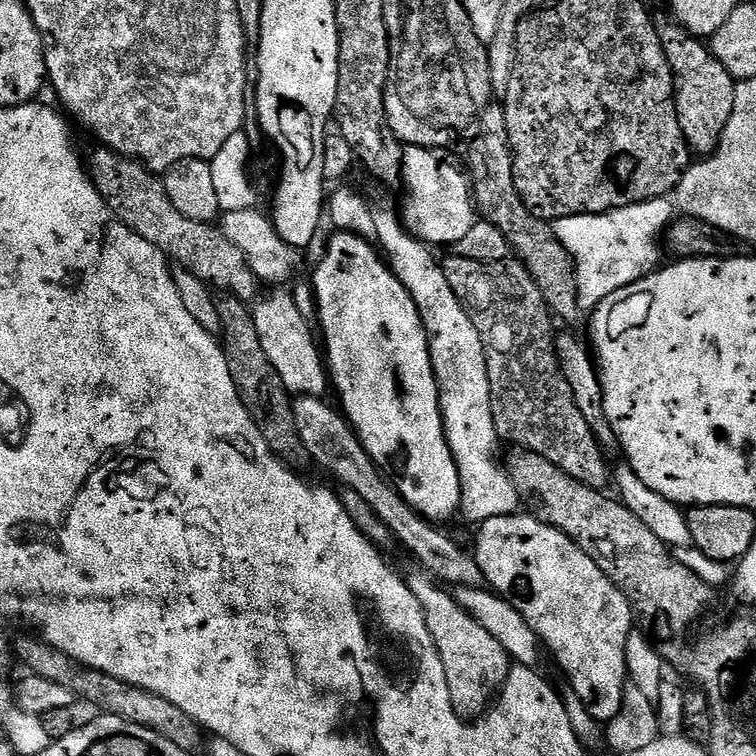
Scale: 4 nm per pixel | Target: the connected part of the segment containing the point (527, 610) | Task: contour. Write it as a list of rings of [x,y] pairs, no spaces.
[[[513,514],[511,516],[499,516],[498,518],[490,518],[479,525],[476,536],[476,548],[474,547],[474,555],[478,566],[484,575],[484,584],[487,585],[492,592],[500,596],[510,604],[525,619],[529,626],[536,632],[536,636],[541,645],[545,649],[552,651],[554,659],[560,663],[560,668],[564,671],[564,676],[568,679],[567,687],[574,695],[581,699],[582,704],[589,711],[589,714],[599,722],[609,722],[618,714],[623,704],[624,687],[629,683],[627,662],[626,662],[626,642],[634,635],[632,628],[632,620],[634,621],[634,613],[630,602],[625,596],[619,592],[614,586],[614,582],[610,582],[610,578],[606,578],[606,574],[602,574],[602,570],[598,570],[598,566],[590,559],[587,554],[579,548],[570,538],[566,538],[566,534],[562,534],[554,526],[544,524],[537,516],[531,514]]]

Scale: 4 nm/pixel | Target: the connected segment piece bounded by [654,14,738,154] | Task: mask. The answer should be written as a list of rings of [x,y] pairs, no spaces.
[[[671,15],[655,17],[656,33],[664,47],[666,62],[672,71],[672,81],[676,91],[676,113],[678,126],[689,149],[696,154],[710,154],[718,146],[730,113],[734,110],[734,90],[737,81],[714,58],[711,47],[703,39],[692,36]]]

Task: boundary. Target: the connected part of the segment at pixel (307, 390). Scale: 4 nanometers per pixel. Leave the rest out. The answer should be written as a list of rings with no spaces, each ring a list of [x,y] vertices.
[[[276,286],[271,290],[273,292],[269,296],[261,295],[252,308],[254,326],[258,329],[262,350],[266,350],[266,358],[270,358],[270,366],[278,370],[278,378],[282,378],[282,386],[289,394],[293,397],[323,397],[324,391],[329,391],[330,381],[322,359],[321,345],[314,335],[313,325],[302,318],[287,287]]]

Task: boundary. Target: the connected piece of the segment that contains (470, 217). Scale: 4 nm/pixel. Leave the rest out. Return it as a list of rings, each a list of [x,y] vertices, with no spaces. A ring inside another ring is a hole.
[[[408,146],[404,149],[402,223],[417,240],[423,240],[429,246],[455,246],[459,240],[466,238],[466,234],[470,234],[478,219],[469,177],[463,171],[460,173],[451,164],[451,159],[448,161],[443,158],[448,159],[430,148]]]

